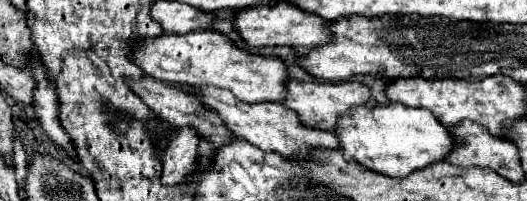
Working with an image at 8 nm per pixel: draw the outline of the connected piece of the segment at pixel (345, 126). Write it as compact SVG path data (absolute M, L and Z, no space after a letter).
M403 104L353 108L353 112L347 112L341 116L341 120L337 120L337 128L333 132L341 140L345 160L357 160L365 168L385 176L409 176L409 172L443 162L453 150L453 138L449 136L449 130L439 124L429 110Z

